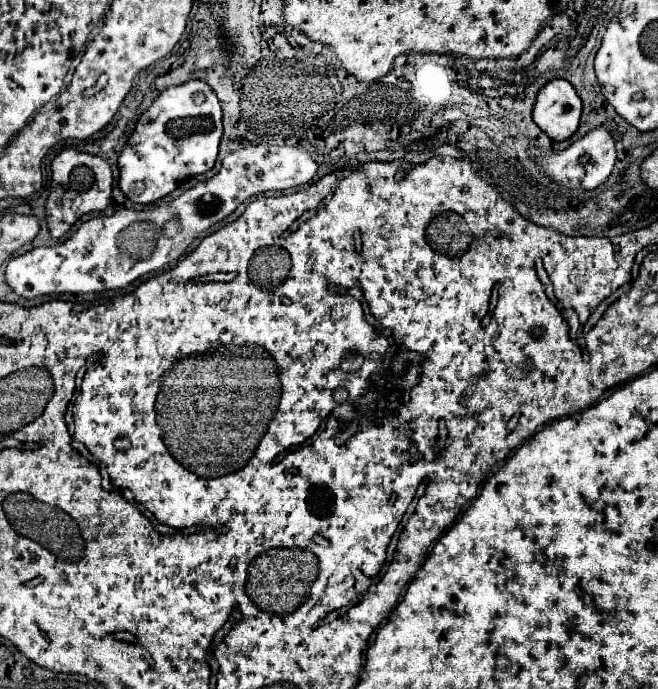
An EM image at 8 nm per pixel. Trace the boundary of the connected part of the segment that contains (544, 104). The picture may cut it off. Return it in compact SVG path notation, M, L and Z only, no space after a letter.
M552 79L546 83L534 105L536 125L554 141L564 141L578 131L582 115L582 101L566 79Z

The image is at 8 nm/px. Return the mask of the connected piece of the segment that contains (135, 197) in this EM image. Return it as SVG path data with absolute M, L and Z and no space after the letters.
M188 81L184 85L170 87L138 119L134 133L130 135L124 151L118 157L118 167L120 167L118 185L132 203L140 203L140 205L156 203L158 199L172 193L184 179L196 177L214 167L218 157L220 137L222 137L222 109L220 109L220 101L216 99L210 87L202 81Z

